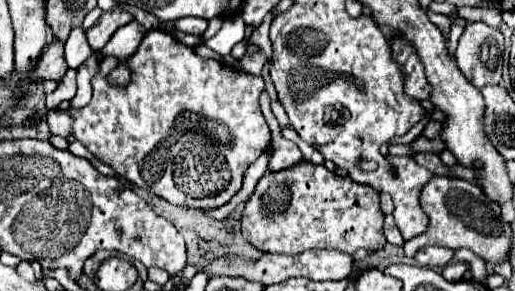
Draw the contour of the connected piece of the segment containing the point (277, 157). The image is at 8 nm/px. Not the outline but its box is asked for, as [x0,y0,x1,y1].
[268,125,302,171]

